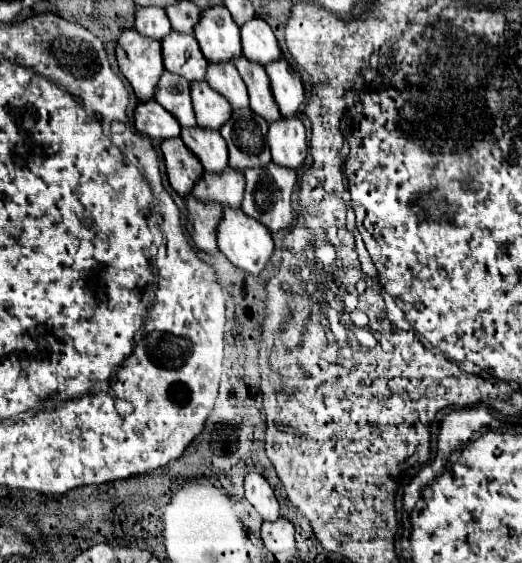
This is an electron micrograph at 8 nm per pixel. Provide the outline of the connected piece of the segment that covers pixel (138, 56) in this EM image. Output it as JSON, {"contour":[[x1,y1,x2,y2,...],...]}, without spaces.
{"contour":[[124,31,118,39,116,59,122,75,130,81,136,97,146,103,156,95,158,81,164,73,162,49,158,41,144,41,136,31]]}

